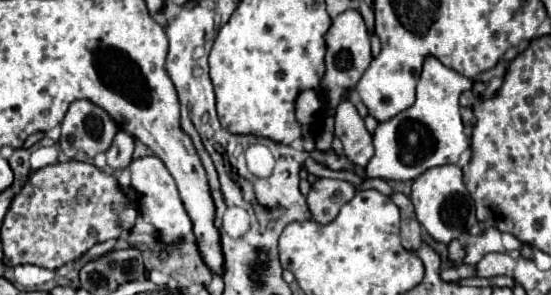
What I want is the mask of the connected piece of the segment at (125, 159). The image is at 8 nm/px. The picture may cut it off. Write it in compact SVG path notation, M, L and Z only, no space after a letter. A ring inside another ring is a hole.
M119 131L113 139L111 149L107 151L107 165L117 171L117 169L125 169L131 163L131 155L133 155L133 137Z

